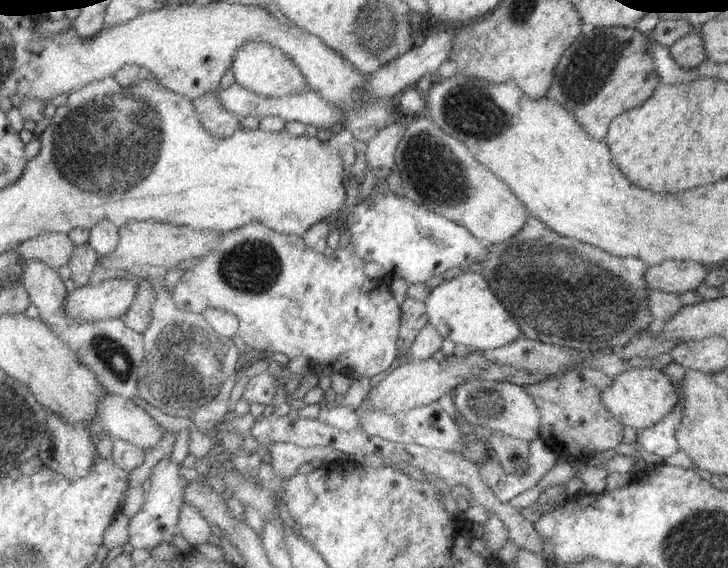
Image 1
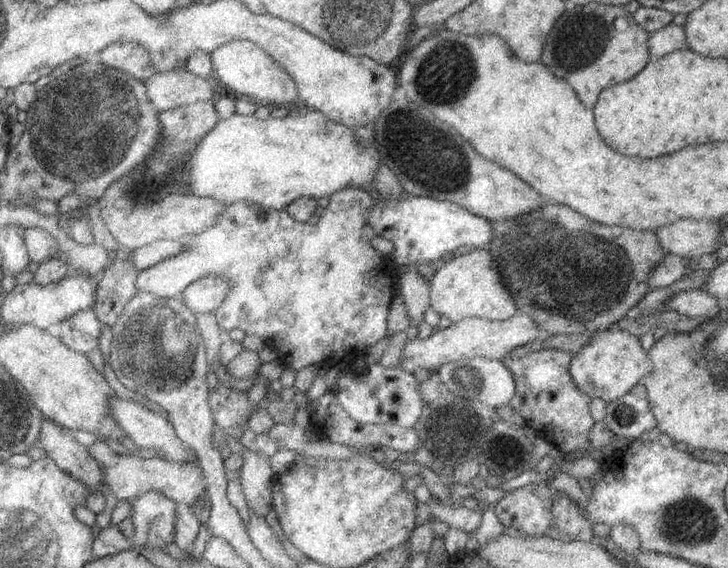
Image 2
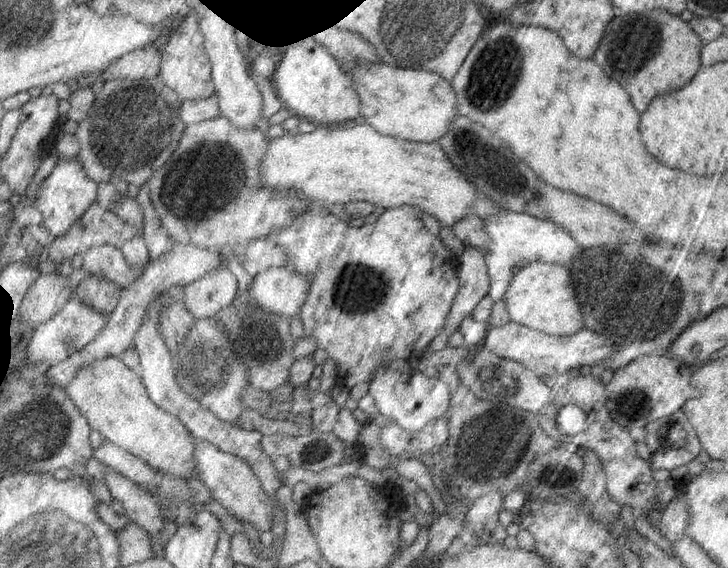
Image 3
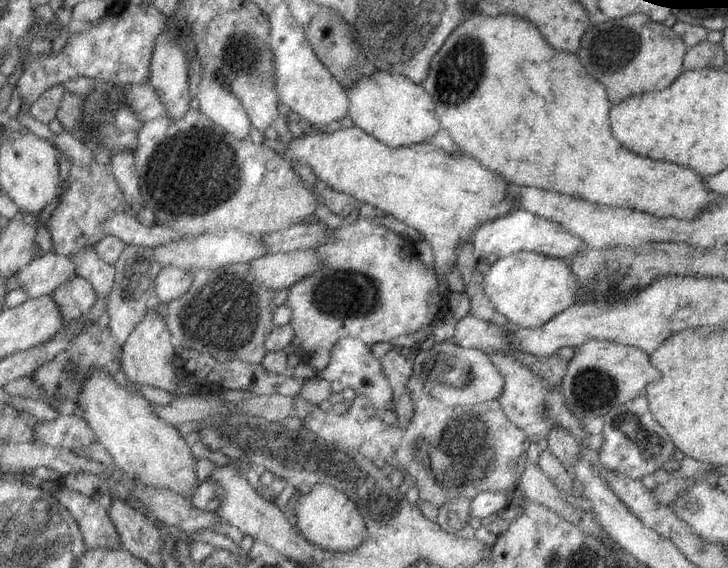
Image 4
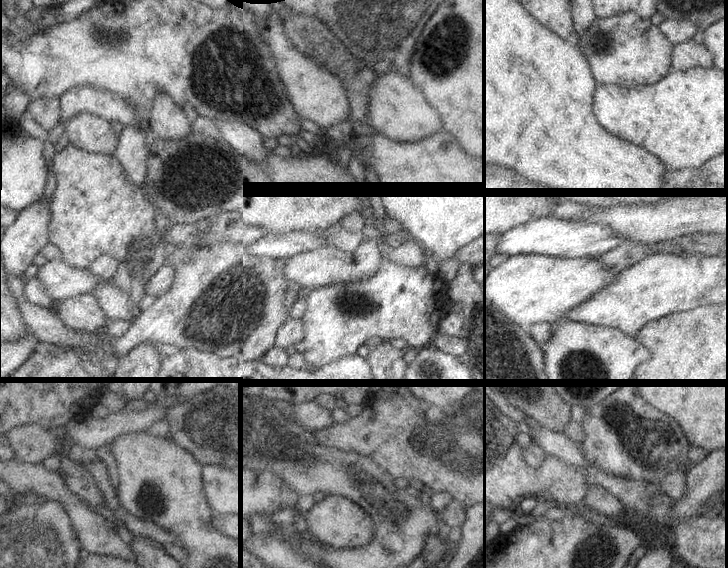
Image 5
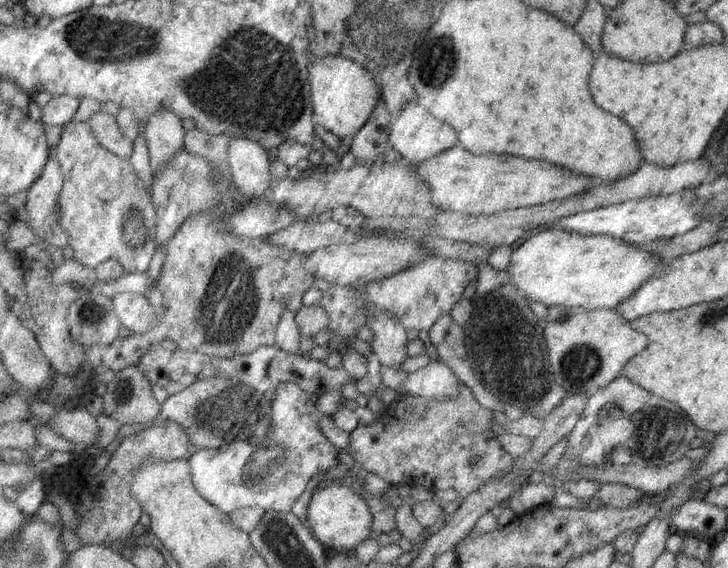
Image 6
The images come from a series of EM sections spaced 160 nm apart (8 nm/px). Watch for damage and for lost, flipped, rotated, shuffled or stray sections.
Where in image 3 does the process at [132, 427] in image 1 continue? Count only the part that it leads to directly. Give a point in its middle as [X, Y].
[231, 480]

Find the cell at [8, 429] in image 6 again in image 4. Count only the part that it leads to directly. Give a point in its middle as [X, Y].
[65, 432]

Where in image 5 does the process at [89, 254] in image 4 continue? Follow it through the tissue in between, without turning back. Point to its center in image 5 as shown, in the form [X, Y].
[115, 303]

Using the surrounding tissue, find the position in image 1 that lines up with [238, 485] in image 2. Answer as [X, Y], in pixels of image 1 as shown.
[260, 498]

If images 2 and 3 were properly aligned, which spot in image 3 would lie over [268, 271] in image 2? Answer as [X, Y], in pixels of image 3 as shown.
[314, 279]

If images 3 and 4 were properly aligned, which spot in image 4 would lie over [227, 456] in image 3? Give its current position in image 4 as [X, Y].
[200, 440]

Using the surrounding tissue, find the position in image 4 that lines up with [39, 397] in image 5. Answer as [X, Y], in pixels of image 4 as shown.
[42, 388]

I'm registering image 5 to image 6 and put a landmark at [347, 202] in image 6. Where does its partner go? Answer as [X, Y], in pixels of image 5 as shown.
[353, 212]

